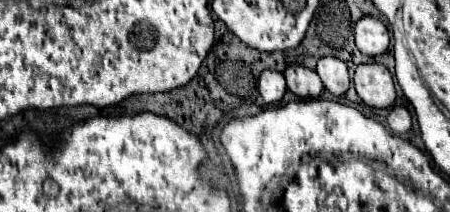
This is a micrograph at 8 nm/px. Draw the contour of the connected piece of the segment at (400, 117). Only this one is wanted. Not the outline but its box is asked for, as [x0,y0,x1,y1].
[386,107,412,135]

